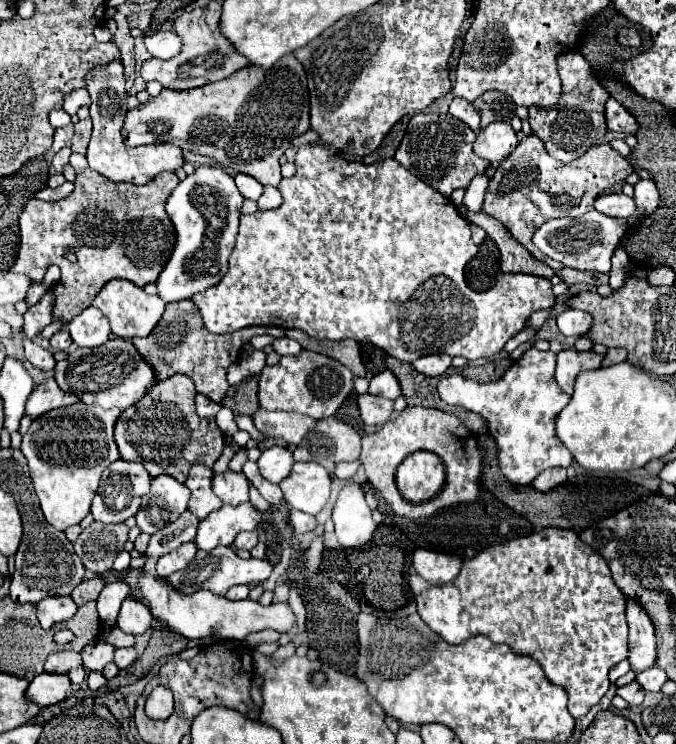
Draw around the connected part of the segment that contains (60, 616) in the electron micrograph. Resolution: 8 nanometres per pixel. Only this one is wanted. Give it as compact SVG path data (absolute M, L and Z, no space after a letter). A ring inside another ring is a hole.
M45 597L35 603L35 609L41 627L51 629L53 625L71 619L77 613L77 603L71 597Z

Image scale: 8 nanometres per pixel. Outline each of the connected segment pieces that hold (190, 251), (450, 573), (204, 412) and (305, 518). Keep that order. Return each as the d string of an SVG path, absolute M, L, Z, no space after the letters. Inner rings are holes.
M199 167L173 189L165 211L177 229L177 245L169 265L165 265L157 279L157 291L165 303L189 299L189 295L217 285L217 281L225 275L227 259L237 237L241 203L243 197L233 177L221 167ZM215 267L219 269L217 273L213 273Z
M417 549L413 553L413 567L425 581L435 585L445 585L459 575L461 559L457 555L449 555L441 551Z
M197 393L197 397L195 397L195 405L197 405L197 415L199 417L215 417L217 411L221 409L217 403L213 403L209 397L205 397L201 393Z
M289 509L289 521L287 521L289 525L291 525L291 529L293 529L293 533L309 533L309 531L313 531L315 529L315 517L311 517L311 515L305 515L305 513L301 513L301 511L297 511L297 509Z

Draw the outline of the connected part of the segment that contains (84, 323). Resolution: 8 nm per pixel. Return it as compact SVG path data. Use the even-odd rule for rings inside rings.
M87 307L83 313L79 313L67 325L67 329L71 333L73 343L77 343L79 347L99 347L111 337L107 317L93 307Z

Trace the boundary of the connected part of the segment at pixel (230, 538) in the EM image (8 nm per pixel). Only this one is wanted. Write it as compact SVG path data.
M241 503L237 507L223 505L217 513L211 513L199 523L195 543L203 551L211 551L217 545L229 547L241 531L255 531L265 521L263 511L251 503Z

